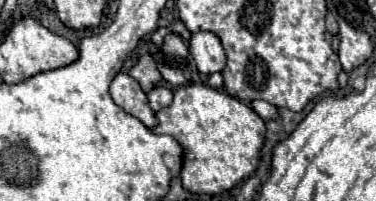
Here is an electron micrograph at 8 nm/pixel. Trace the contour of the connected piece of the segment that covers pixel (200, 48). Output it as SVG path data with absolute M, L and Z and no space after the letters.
M198 31L190 39L190 53L204 75L222 71L226 65L226 55L220 39L212 31Z

